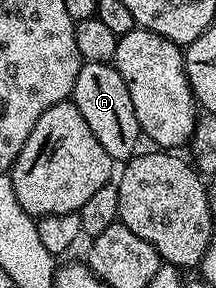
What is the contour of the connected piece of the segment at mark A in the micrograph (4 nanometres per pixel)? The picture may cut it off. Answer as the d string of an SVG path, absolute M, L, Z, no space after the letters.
M83 63L77 73L75 88L70 98L81 109L81 117L89 121L89 129L93 129L93 137L101 141L105 153L113 161L126 161L136 154L135 147L141 140L137 113L133 113L133 100L129 98L129 89L121 77L121 73L111 63Z

